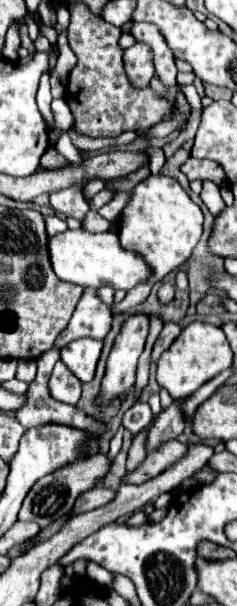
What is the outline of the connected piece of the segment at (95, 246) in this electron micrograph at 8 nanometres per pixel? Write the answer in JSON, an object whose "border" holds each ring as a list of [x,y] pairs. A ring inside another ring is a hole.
{"border":[[[66,230],[62,234],[56,234],[48,240],[48,250],[50,250],[50,260],[56,276],[66,282],[80,284],[84,288],[120,288],[130,292],[134,286],[148,282],[152,276],[152,268],[140,256],[138,252],[126,250],[120,246],[120,240],[116,232],[100,232],[92,234],[86,230]]]}

